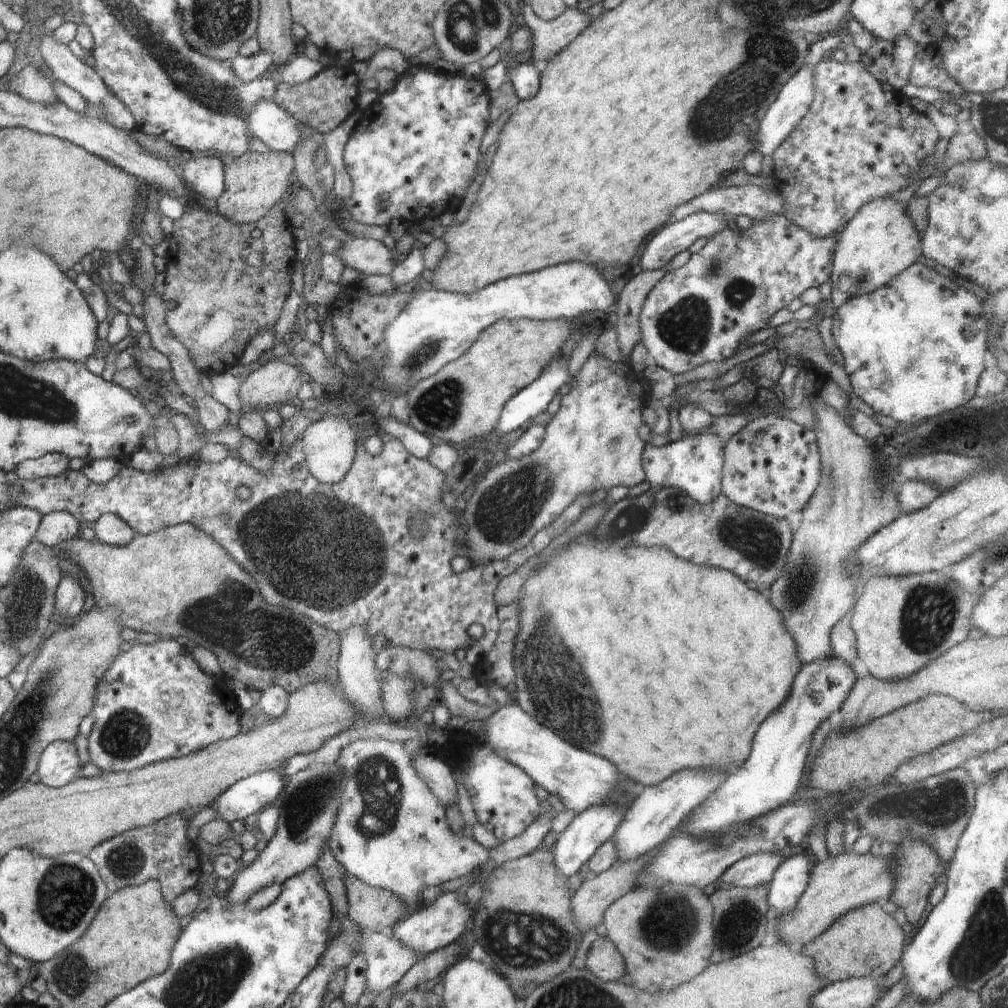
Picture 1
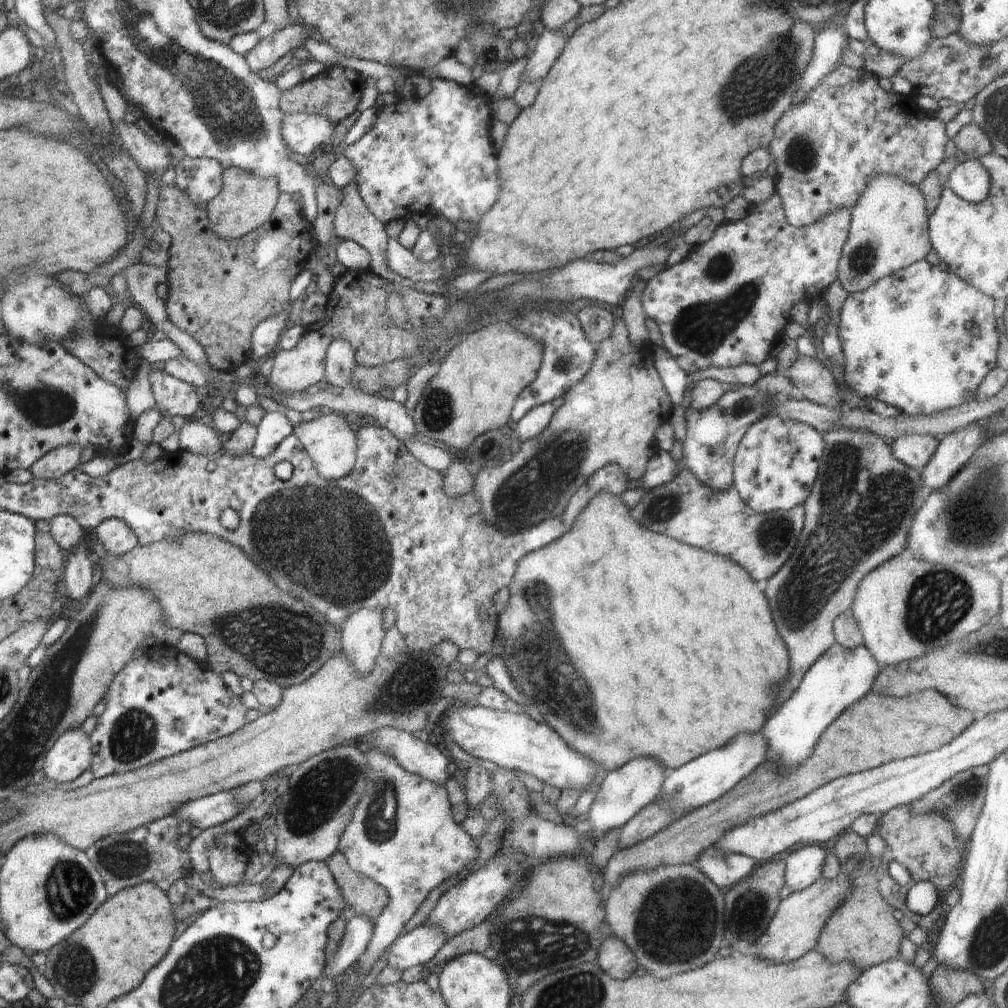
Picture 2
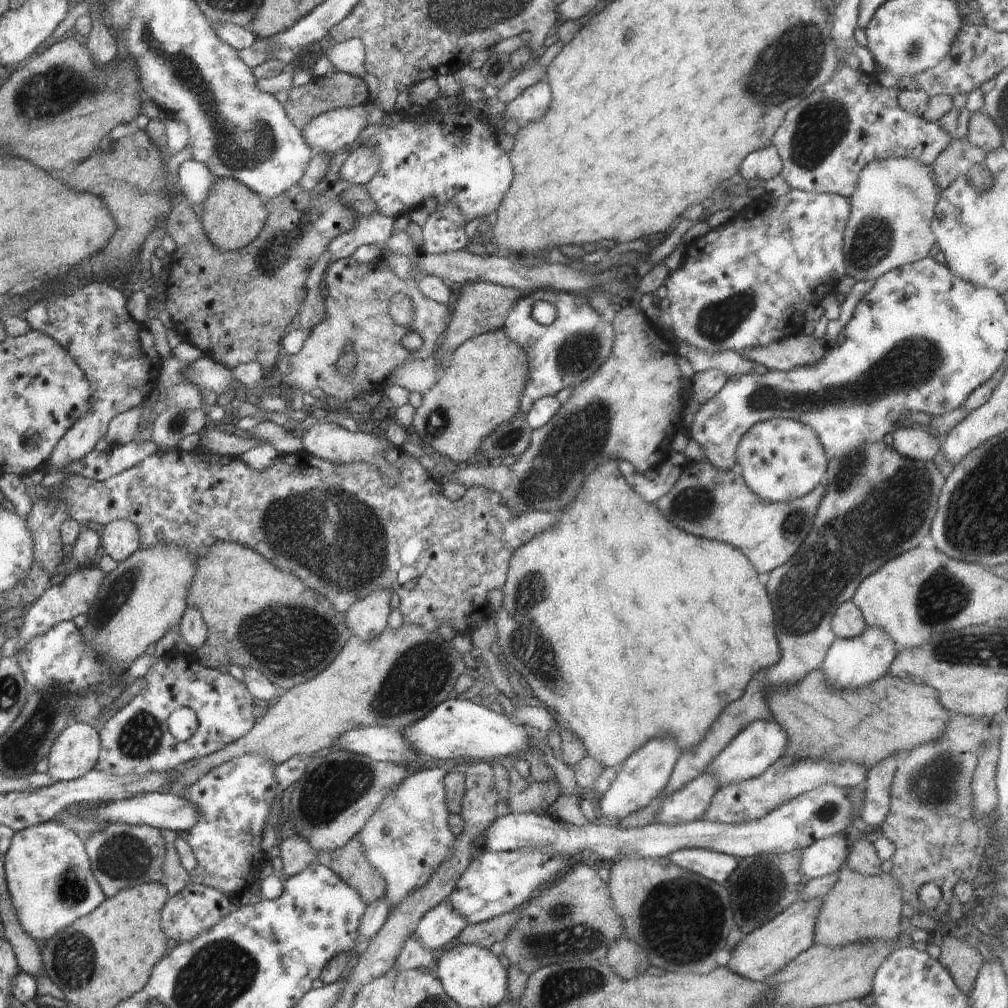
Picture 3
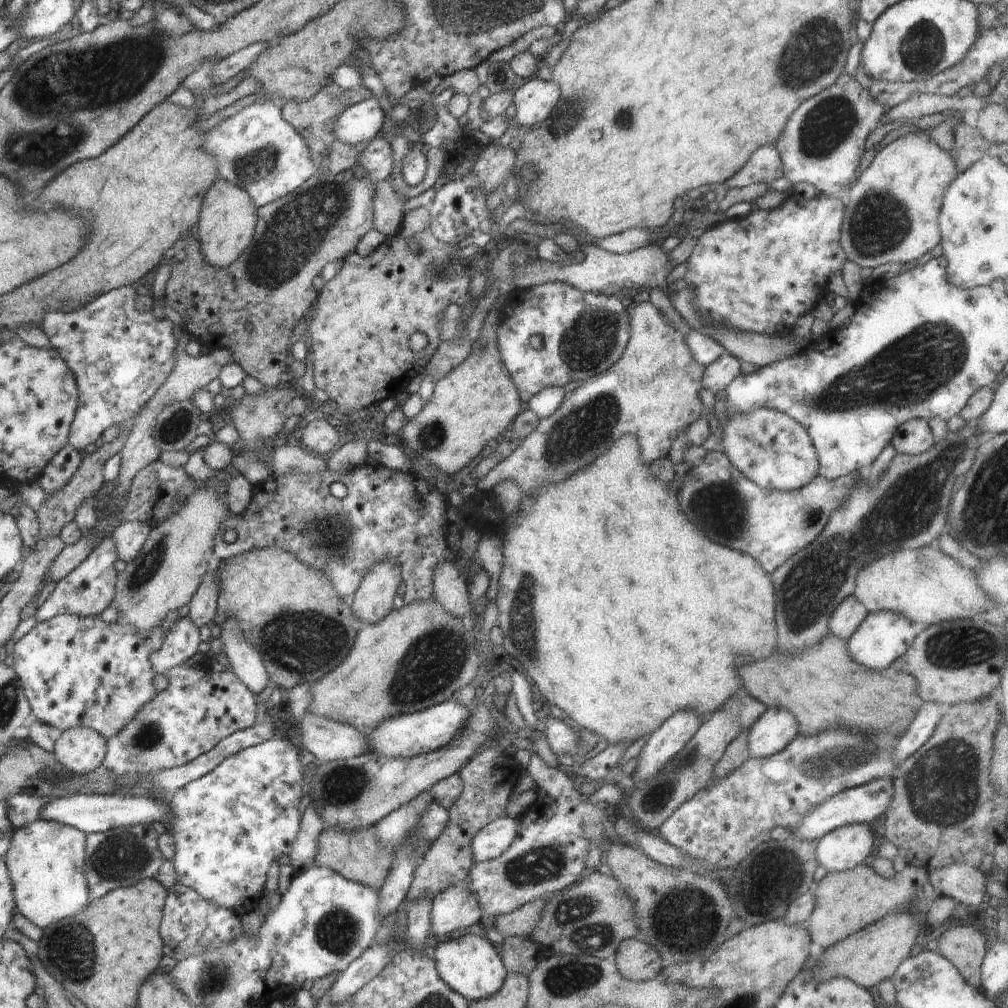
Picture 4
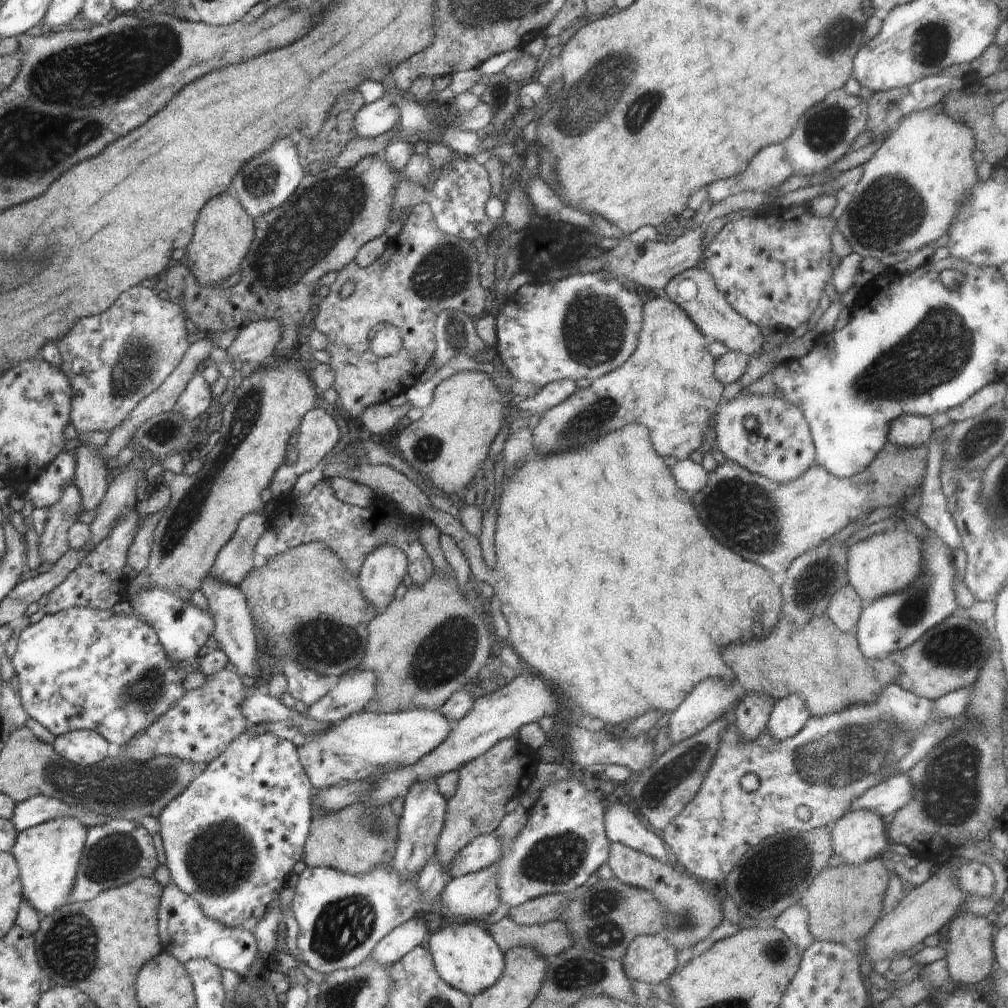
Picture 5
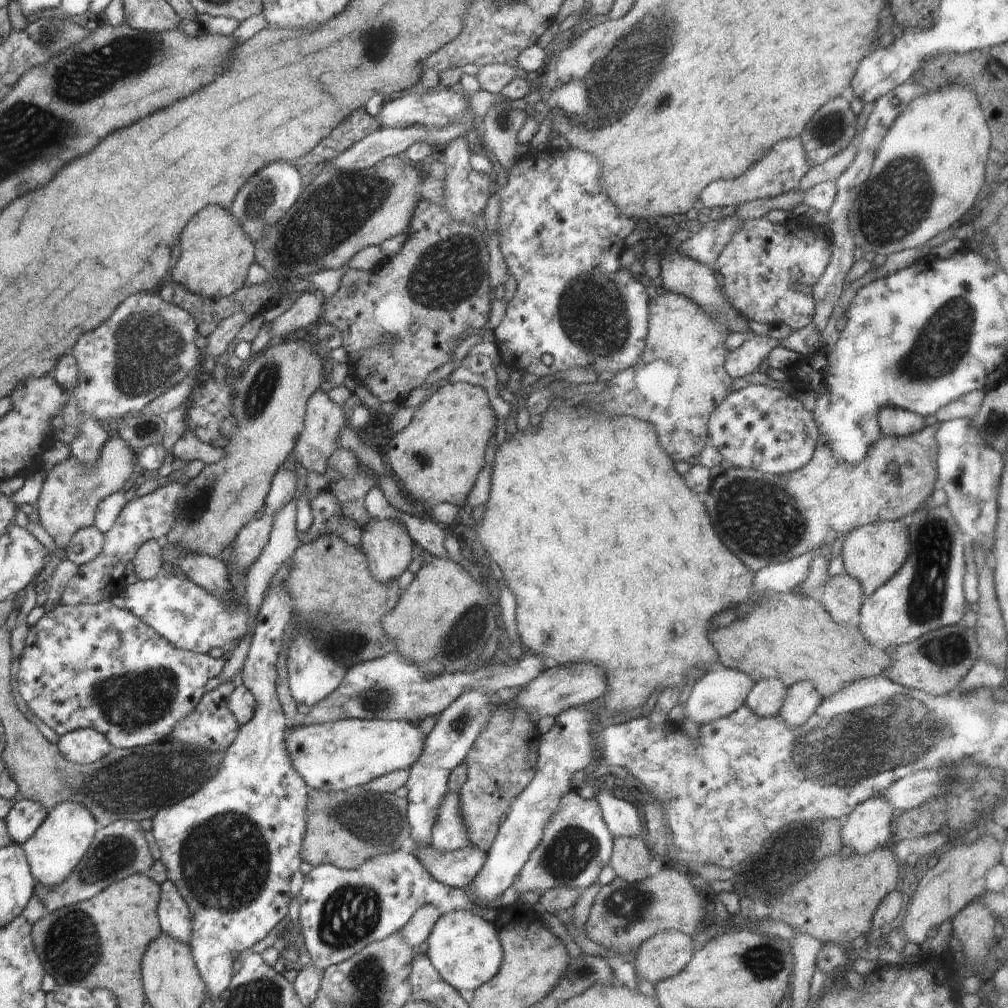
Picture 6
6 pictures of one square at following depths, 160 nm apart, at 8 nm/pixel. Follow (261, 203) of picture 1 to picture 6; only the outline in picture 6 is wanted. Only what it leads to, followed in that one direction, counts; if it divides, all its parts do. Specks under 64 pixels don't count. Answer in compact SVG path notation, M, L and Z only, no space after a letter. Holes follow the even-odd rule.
M208 206L180 233L180 257L173 260L168 282L182 285L190 292L207 297L225 297L241 289L250 265L255 262L255 246L251 238L235 222L229 209Z

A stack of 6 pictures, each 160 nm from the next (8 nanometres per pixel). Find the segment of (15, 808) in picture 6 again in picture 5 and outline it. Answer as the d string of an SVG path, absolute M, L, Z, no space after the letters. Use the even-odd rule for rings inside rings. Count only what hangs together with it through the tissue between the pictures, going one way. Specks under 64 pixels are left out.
M36 795L15 803L15 809L10 820L19 833L60 817L76 817L80 822L86 824L86 828L106 822L96 811L87 811L80 805L69 805L63 800L45 797L44 795Z

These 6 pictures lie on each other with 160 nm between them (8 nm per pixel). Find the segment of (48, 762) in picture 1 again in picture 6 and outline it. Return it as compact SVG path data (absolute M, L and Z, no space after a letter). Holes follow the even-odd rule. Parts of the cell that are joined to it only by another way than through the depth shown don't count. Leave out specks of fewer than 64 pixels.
M78 729L59 737L57 742L65 758L79 765L104 759L110 752L110 740L96 729Z

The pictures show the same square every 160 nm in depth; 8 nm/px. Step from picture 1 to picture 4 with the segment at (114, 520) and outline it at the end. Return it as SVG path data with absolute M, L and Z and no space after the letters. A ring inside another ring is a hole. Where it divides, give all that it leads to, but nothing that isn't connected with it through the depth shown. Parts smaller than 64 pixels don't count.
M122 521L111 534L114 539L117 557L129 563L137 558L145 546L152 527L142 521Z

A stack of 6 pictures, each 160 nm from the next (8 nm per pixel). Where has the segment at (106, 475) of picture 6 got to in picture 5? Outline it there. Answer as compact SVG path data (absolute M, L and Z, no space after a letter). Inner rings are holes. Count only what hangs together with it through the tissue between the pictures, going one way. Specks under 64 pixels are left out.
M74 483L64 485L57 503L48 507L44 533L39 540L41 564L53 564L69 551L68 532L78 522L78 515L82 511L79 488Z

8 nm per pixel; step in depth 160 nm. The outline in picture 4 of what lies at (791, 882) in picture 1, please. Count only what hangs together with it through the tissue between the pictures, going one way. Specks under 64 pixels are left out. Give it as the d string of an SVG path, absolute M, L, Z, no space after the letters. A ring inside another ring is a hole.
M869 823L847 824L818 839L815 853L819 866L829 872L847 871L868 863L877 847Z

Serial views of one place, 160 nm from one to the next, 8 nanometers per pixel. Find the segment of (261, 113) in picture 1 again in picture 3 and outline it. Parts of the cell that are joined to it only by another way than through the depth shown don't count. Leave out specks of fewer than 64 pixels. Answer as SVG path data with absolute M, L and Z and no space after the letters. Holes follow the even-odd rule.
M371 102L334 109L318 115L302 131L313 156L337 153L350 147L367 126L368 114L376 108Z

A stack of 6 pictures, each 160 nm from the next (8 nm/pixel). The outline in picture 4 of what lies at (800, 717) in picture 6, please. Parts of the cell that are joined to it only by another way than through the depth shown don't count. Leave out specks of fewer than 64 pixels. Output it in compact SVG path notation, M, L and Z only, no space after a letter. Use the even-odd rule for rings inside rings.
M768 706L748 730L751 757L769 757L780 752L799 735L795 714L784 707Z

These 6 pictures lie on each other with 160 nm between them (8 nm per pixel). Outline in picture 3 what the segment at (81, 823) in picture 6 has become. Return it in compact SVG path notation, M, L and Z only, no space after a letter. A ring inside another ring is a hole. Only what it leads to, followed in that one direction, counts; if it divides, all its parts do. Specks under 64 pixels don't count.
M56 820L13 831L10 847L3 855L7 887L22 928L34 940L52 939L74 920L96 910L105 896L91 871L84 839Z

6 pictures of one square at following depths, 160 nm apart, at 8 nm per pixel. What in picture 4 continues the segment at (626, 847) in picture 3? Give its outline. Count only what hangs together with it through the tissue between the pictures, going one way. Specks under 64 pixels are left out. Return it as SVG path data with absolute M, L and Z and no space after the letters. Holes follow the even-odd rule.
M891 778L874 779L869 783L844 790L817 806L812 813L806 815L801 826L795 831L790 830L792 837L801 839L822 838L830 831L847 824L870 823L884 814L890 800L893 798L893 781ZM508 816L494 819L473 838L471 849L473 862L497 859L518 836L520 818L513 819Z

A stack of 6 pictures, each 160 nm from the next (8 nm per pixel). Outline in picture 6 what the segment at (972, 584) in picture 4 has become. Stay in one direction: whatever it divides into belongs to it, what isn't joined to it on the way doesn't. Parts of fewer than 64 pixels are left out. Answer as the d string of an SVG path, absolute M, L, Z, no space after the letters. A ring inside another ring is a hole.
M877 520L868 524L857 526L849 532L843 540L842 556L844 572L855 578L862 587L865 597L870 596L877 588L880 588L891 576L898 572L904 564L910 550L907 527L900 520Z

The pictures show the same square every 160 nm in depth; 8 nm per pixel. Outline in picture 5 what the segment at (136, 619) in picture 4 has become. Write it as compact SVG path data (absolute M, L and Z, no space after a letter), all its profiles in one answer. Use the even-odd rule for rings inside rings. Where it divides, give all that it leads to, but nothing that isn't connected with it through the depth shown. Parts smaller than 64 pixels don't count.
M280 359L278 364L267 364L243 377L231 400L222 406L221 437L205 457L202 468L190 476L183 473L175 475L164 470L163 480L166 485L170 484L171 498L155 526L155 543L149 563L136 577L128 578L128 593L154 587L172 592L177 592L178 586L190 591L199 590L202 579L208 577L218 551L234 536L238 521L244 515L263 510L262 492L269 487L275 472L285 463L286 451L295 440L303 416L320 403L318 388L296 361Z

